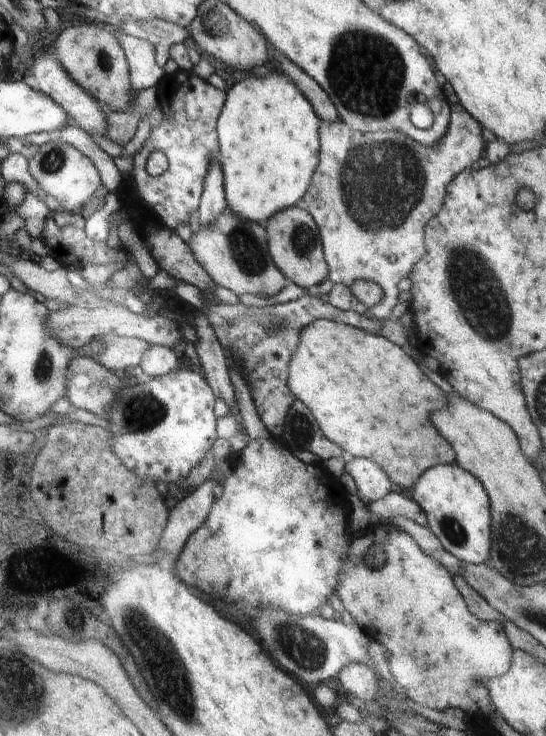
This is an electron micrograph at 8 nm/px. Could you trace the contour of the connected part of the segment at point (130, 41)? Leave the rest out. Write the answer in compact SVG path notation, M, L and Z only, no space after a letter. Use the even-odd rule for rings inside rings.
M120 32L120 43L125 48L125 58L129 64L130 88L140 92L156 87L163 78L163 69L155 60L154 46L148 40Z

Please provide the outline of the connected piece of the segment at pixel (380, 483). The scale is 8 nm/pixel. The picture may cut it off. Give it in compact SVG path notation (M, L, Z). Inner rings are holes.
M352 458L346 462L344 468L352 476L352 480L356 482L358 492L370 502L384 498L392 488L388 476L370 460Z

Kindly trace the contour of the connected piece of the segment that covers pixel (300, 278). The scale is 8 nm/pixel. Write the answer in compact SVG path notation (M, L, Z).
M290 208L284 212L278 212L268 224L266 224L267 244L269 254L285 278L298 285L300 288L310 289L325 282L328 268L323 256L322 244L318 228L312 220L312 216L306 210Z

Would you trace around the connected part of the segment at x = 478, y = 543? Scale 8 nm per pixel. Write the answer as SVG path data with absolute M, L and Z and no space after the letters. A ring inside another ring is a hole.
M458 466L430 468L418 480L412 496L426 512L427 527L440 540L446 552L462 563L489 564L490 559L490 502L478 478Z

